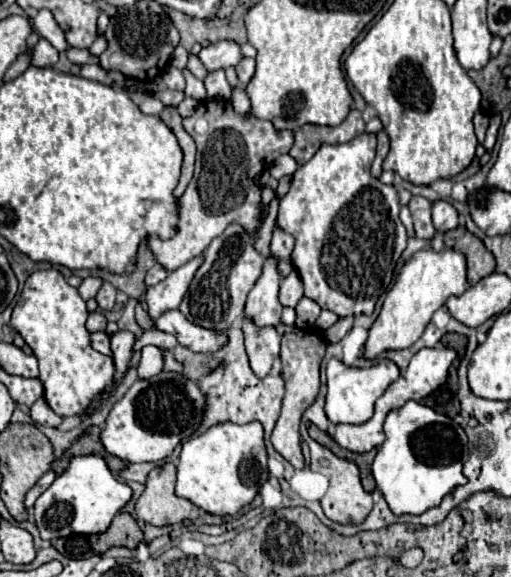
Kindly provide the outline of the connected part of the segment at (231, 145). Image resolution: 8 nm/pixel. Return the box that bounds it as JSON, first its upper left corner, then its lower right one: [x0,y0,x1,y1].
[148,100,294,270]

